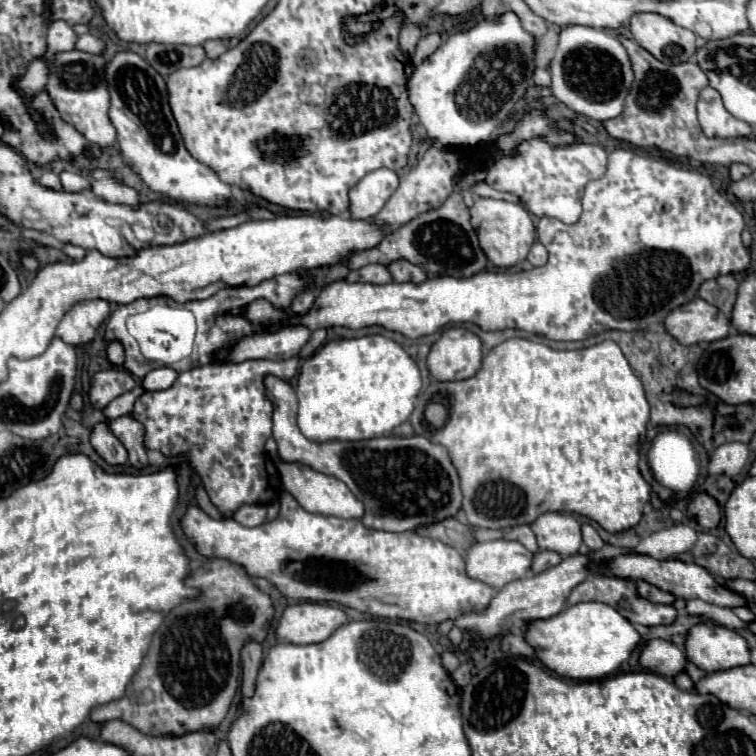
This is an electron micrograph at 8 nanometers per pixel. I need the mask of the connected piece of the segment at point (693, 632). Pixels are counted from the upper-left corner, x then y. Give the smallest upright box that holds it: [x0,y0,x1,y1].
[685,623,749,673]

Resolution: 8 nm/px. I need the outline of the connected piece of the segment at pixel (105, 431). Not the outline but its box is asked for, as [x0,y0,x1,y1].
[91,423,127,465]

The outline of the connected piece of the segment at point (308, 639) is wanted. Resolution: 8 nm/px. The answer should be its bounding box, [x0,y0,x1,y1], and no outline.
[277,603,347,645]

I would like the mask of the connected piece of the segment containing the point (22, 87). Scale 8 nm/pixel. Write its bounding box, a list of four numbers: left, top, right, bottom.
[17,59,49,97]

